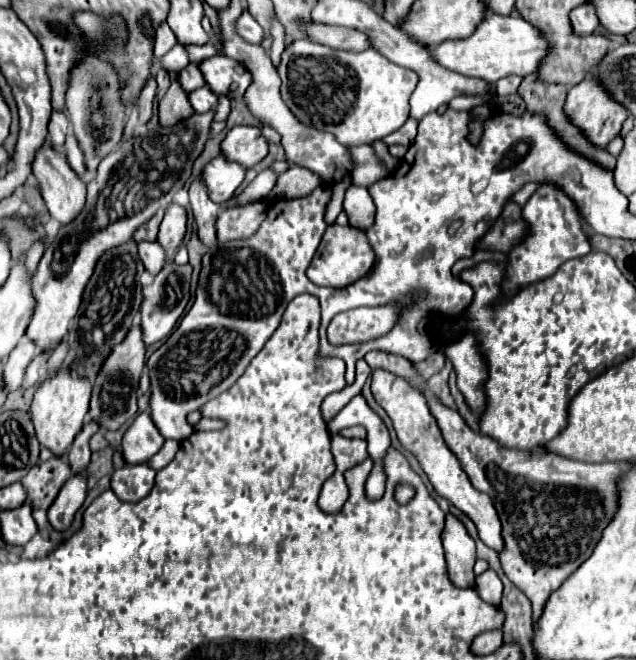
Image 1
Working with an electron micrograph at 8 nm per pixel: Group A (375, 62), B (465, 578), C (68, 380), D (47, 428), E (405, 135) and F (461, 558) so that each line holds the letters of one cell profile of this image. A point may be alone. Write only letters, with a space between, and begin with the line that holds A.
A
B F
C D
E

